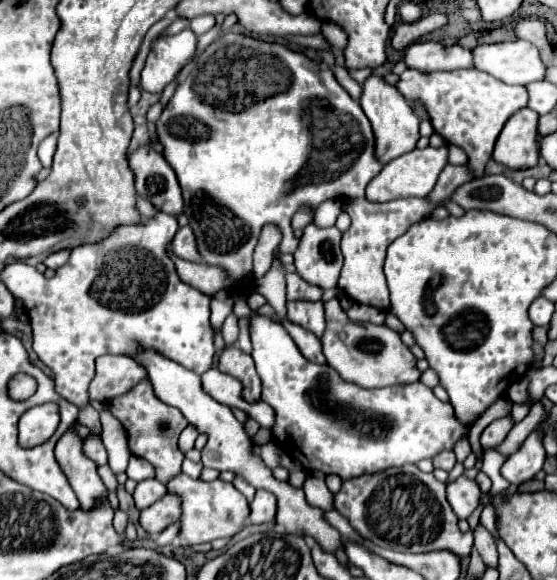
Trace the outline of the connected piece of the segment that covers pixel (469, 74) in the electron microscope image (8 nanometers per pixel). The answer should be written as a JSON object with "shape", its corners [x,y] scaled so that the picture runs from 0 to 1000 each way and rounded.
{"shape":[[[732,117],[711,152],[729,166],[732,176],[758,172],[768,186],[776,217],[804,248],[826,252],[840,266],[840,286],[851,290],[855,307],[869,300],[869,286],[883,269],[890,238],[905,221],[908,207],[948,183],[944,148],[916,148],[901,138],[862,124],[855,117],[808,121],[808,124],[754,124]]]}

